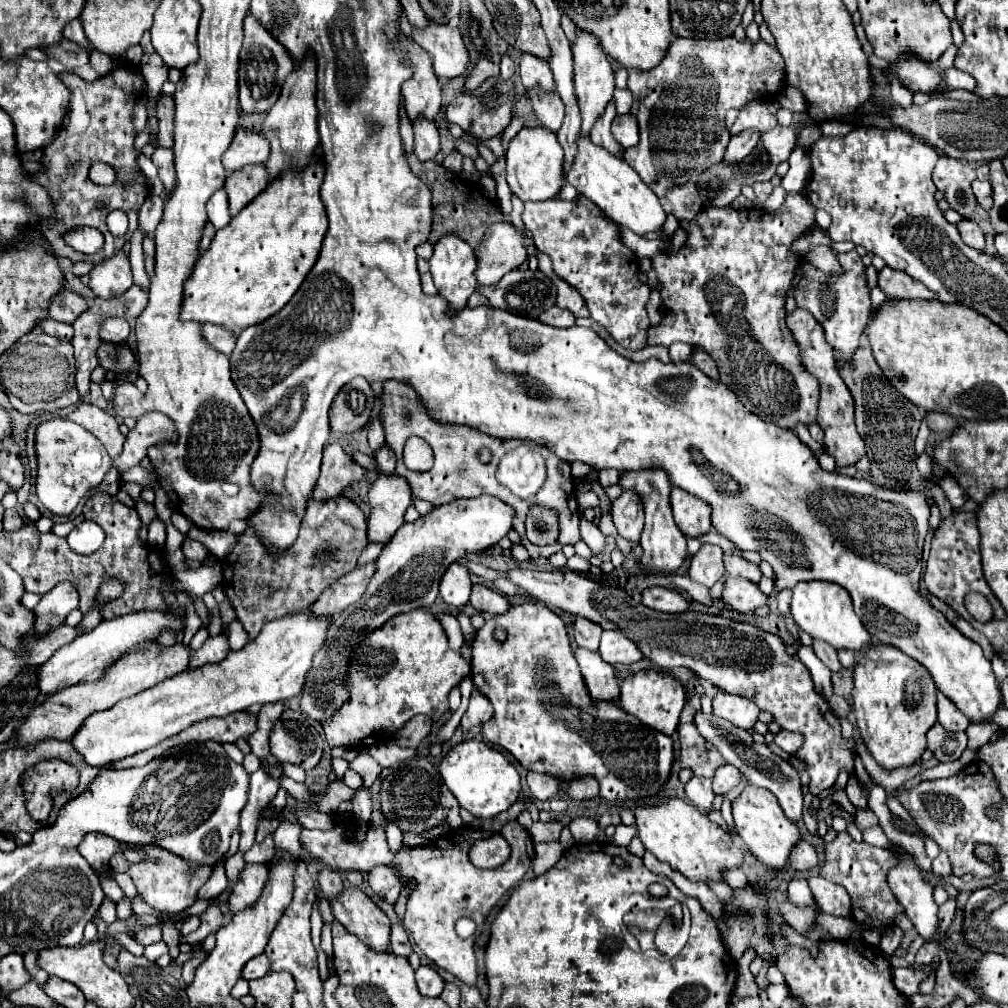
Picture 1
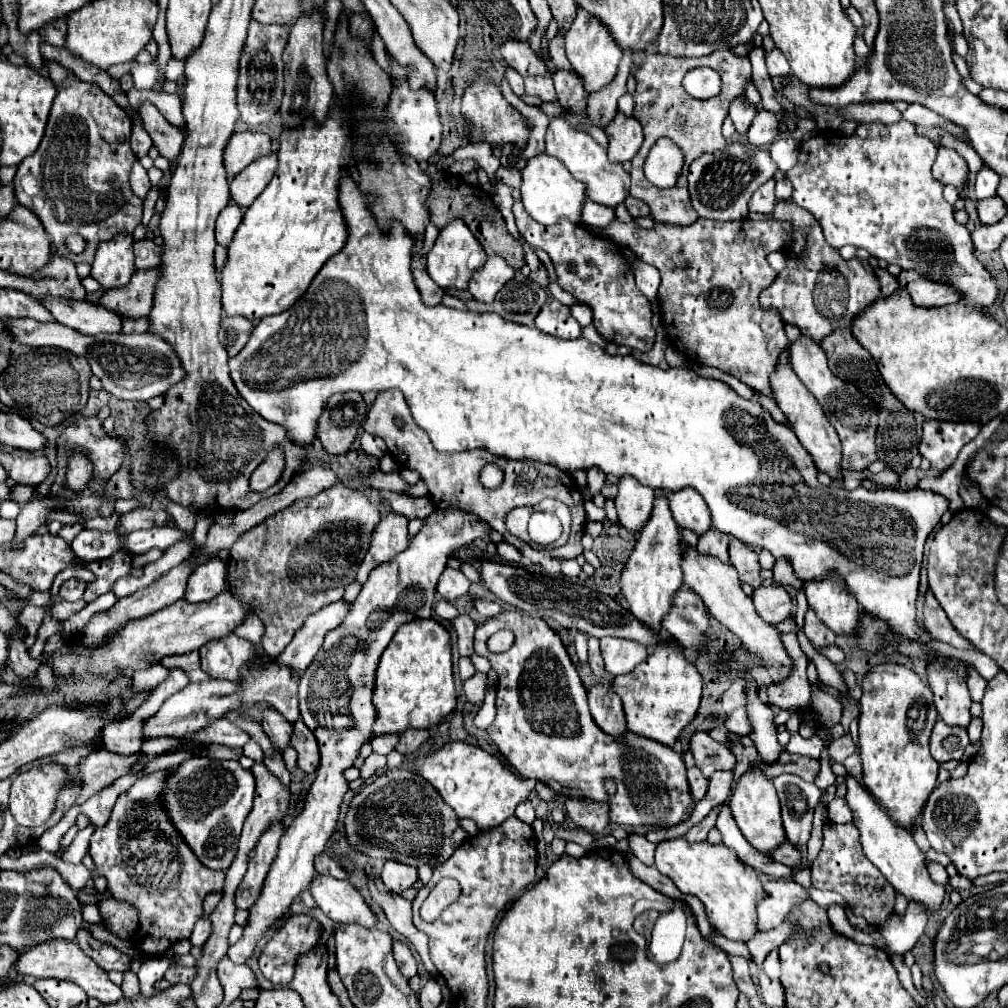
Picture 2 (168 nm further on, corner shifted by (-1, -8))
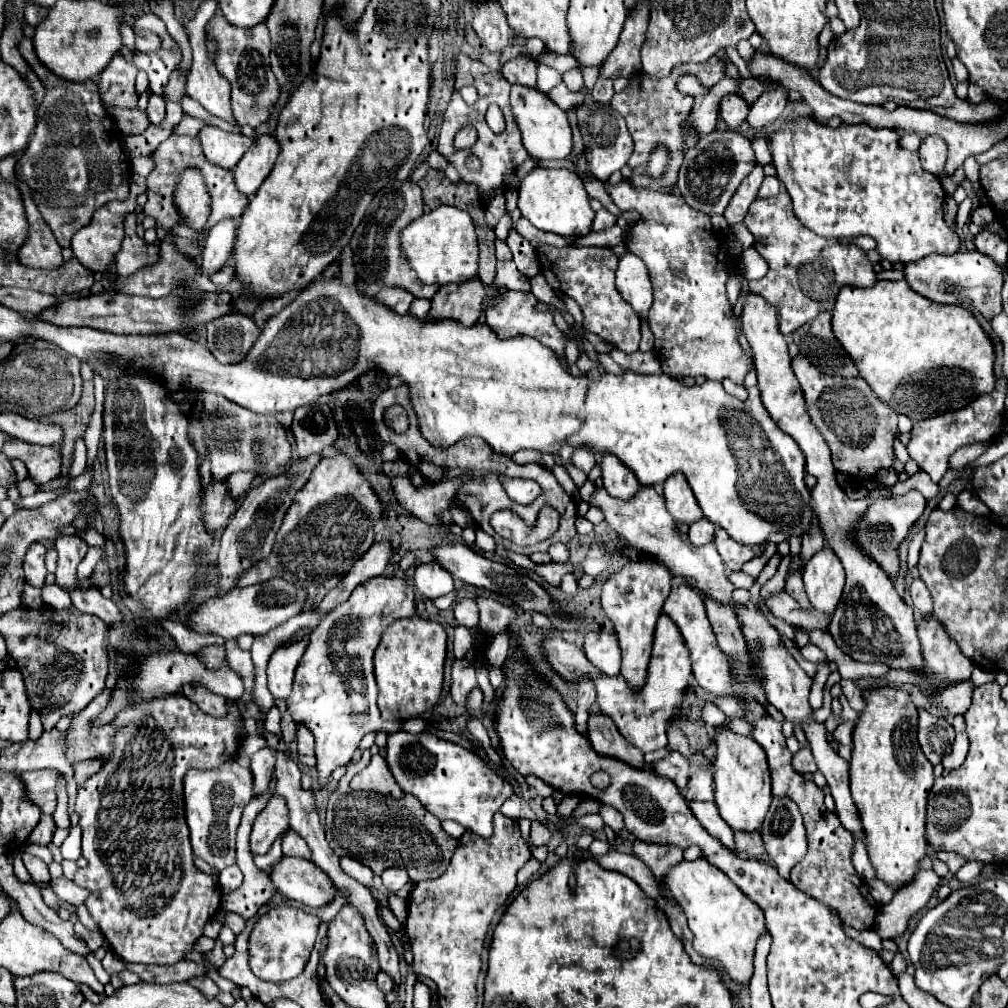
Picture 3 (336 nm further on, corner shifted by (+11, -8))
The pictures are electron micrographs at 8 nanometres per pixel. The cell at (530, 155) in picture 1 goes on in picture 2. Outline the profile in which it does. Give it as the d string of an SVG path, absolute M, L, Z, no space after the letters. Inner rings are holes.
M538 154L526 160L524 168L520 170L522 176L522 184L520 184L520 192L522 192L522 204L526 208L526 212L540 224L554 224L554 220L558 220L560 216L566 216L574 222L582 222L582 204L584 204L584 184L574 180L568 172L568 168L554 156Z

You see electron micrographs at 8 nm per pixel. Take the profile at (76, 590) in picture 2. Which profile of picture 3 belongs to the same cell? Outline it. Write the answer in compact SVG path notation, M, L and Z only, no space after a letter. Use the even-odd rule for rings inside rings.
M62 534L56 540L56 552L58 552L58 570L56 570L56 584L64 586L66 590L74 588L74 584L86 584L76 578L76 566L86 556L88 544L74 534Z

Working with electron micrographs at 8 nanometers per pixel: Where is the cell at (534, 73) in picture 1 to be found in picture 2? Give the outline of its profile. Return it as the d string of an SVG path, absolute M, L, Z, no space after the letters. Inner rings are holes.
M506 42L500 46L502 58L508 62L510 68L520 72L522 76L544 76L548 74L546 64L536 56L536 52L530 48L530 44L518 44L518 42Z

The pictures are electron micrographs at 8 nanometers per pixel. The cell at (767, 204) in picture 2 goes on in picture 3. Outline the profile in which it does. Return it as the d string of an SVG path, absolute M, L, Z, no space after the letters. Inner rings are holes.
M756 164L752 168L752 172L746 176L746 180L742 180L742 184L738 186L738 190L734 192L730 204L724 210L724 218L726 218L728 226L734 226L734 224L738 224L738 222L744 220L750 204L754 202L754 198L758 194L758 188L760 188L762 180L764 180L762 166Z

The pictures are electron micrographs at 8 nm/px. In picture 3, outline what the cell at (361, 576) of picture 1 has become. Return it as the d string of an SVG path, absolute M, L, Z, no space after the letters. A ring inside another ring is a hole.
M308 638L288 646L288 648L282 648L282 650L276 650L272 656L270 656L270 662L268 662L268 690L272 692L272 696L276 700L286 700L292 692L292 676L294 676L294 668L298 666L298 656L302 656L302 652L306 650L306 644L308 644Z

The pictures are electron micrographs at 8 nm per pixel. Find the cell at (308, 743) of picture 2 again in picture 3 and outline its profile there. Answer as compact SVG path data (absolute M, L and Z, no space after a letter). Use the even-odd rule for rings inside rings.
M300 726L296 732L296 746L298 746L298 758L306 766L316 764L316 754L314 754L314 736L306 726Z

